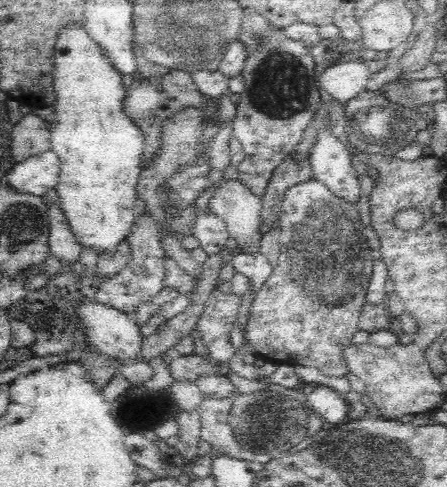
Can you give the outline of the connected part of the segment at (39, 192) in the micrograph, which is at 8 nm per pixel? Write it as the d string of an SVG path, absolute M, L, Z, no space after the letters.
M53 150L16 162L4 174L5 186L26 196L44 196L58 184L59 164Z

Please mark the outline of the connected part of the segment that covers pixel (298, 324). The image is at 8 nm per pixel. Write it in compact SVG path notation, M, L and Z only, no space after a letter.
M310 177L286 190L278 225L282 244L278 265L251 304L247 325L249 343L244 343L242 353L256 352L266 362L301 364L317 368L328 378L344 378L350 372L345 351L359 330L360 312L367 303L365 296L375 261L357 204L339 198L320 179Z

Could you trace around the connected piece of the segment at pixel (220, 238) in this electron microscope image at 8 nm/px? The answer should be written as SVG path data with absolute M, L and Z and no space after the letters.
M209 206L199 213L193 234L198 238L202 250L208 256L222 252L225 249L224 243L229 238L224 220L217 216Z

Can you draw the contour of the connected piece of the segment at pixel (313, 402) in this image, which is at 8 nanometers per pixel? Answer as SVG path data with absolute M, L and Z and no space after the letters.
M320 386L308 397L311 411L316 412L326 427L336 427L338 424L349 422L348 412L350 412L350 403L344 395L338 393L332 388Z

